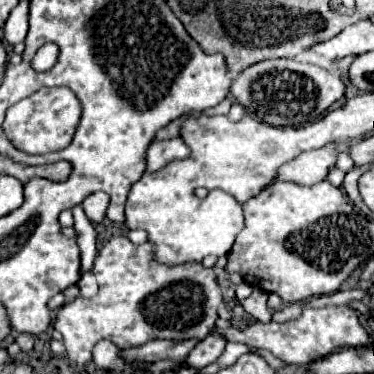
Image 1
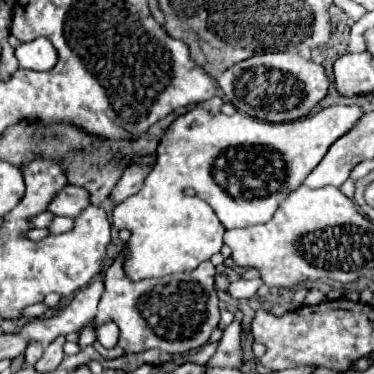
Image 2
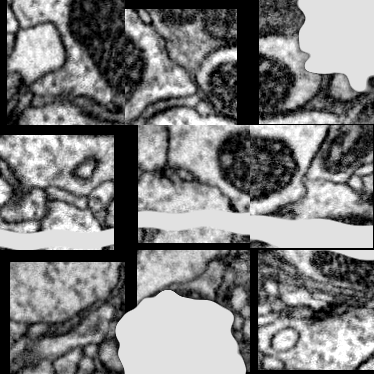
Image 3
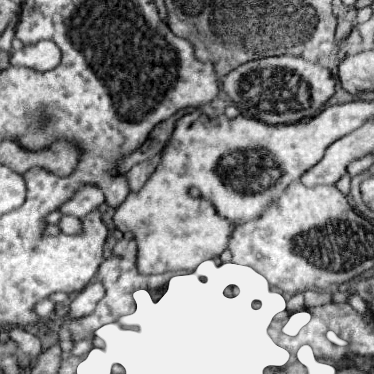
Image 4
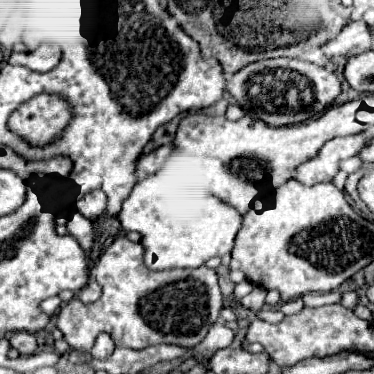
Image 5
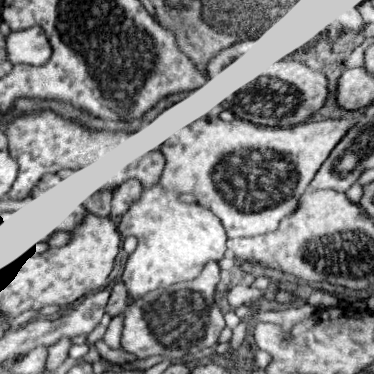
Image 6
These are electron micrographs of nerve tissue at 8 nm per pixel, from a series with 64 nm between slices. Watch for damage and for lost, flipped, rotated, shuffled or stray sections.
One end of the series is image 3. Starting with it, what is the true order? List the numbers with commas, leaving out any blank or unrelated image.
3, 6, 2, 4, 5, 1

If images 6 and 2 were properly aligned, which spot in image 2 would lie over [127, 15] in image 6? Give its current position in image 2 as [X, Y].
[136, 29]

